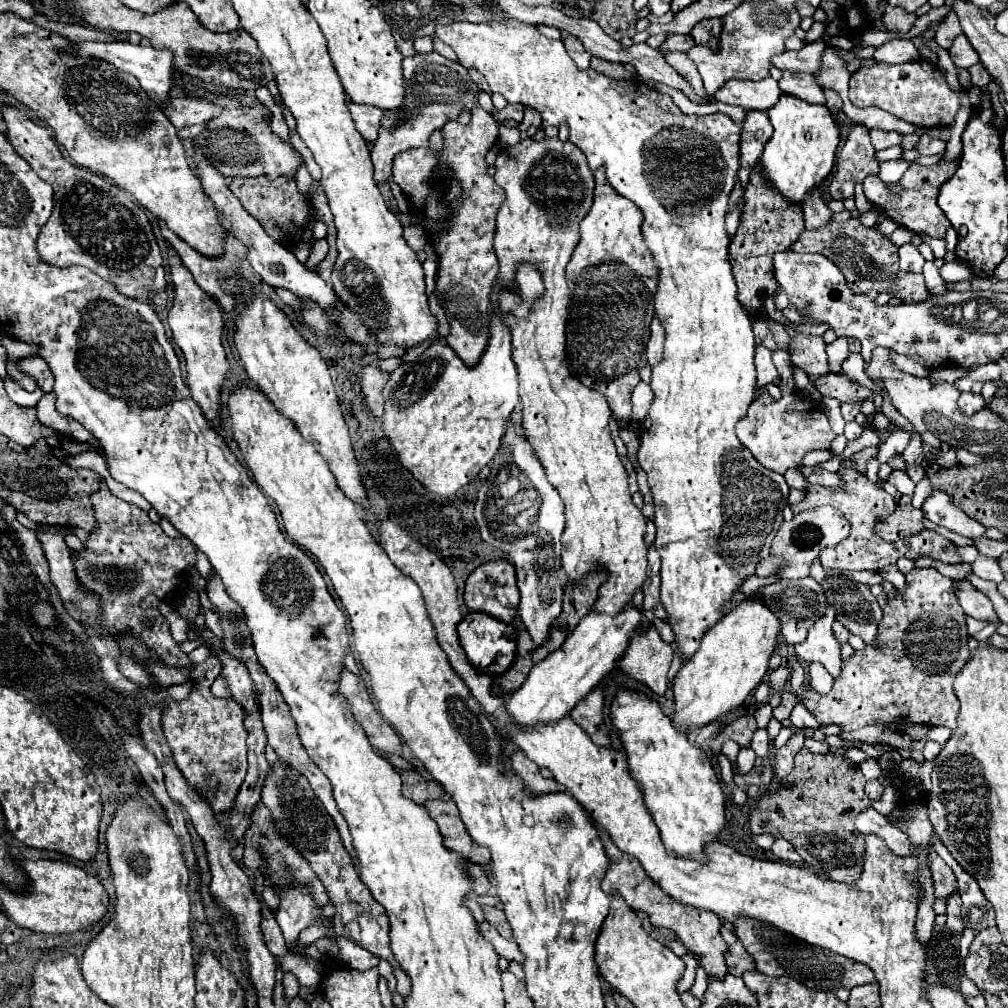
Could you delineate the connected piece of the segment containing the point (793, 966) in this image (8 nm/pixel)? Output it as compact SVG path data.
M739 920L739 924L735 924L735 934L741 940L741 944L747 948L747 952L755 958L757 970L767 976L775 976L775 978L793 976L795 980L801 980L803 984L807 984L811 990L831 990L831 992L837 992L839 988L851 990L861 984L875 982L873 972L863 964L811 944L805 946L805 942L789 934L783 934L765 922Z

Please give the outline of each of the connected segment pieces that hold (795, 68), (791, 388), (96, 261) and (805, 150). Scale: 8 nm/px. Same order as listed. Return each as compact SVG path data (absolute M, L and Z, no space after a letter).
M818 39L811 44L805 44L801 50L795 52L783 52L773 56L773 66L789 72L809 72L809 74L819 74L821 68L821 56L825 49L822 39Z
M775 350L773 362L781 374L781 400L773 400L769 394L759 394L755 402L749 408L747 418L737 424L737 438L749 452L755 456L759 464L765 468L785 474L789 468L797 468L803 462L803 456L811 450L829 450L831 442L835 438L835 432L831 430L827 418L819 404L809 397L803 398L797 394L793 378L791 378L791 356L787 350Z
M3 104L1 114L11 146L55 190L51 218L37 240L41 258L55 266L85 266L111 282L119 294L133 300L149 302L155 294L165 292L167 280L157 240L145 212L133 202L131 194L111 180L77 168L77 164L67 160L53 140L51 130L29 118L25 108Z
M789 94L781 96L781 100L767 114L775 132L759 158L761 174L767 184L789 202L803 204L805 196L809 196L809 192L831 172L839 144L839 128L827 106L809 104Z

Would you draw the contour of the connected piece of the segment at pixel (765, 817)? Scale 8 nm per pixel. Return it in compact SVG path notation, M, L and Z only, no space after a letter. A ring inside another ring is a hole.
M807 748L799 750L795 756L793 772L785 778L773 778L769 792L759 796L757 810L751 814L751 832L769 832L775 838L783 836L795 846L797 854L813 870L831 870L837 866L861 864L865 854L865 836L855 830L853 816L863 808L863 804L867 804L861 800L869 800L869 796L863 790L865 778L861 778L859 768L855 770L849 764L851 762L845 762L841 754L821 756L809 752ZM829 804L845 804L845 808L831 808L829 812Z

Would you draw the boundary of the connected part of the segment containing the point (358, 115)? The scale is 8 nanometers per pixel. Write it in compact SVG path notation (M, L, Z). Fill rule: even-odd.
M347 100L347 108L349 108L355 128L361 132L361 136L367 142L375 142L383 112L379 108L369 108L369 104L353 104L353 100Z

